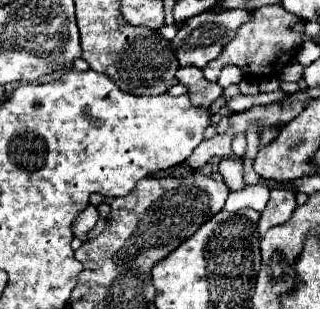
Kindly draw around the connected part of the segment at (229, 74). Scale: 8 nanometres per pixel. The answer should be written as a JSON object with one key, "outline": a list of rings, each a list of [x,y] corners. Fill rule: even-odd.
{"outline":[[[226,67],[224,71],[220,71],[220,75],[218,75],[218,83],[226,89],[228,85],[232,85],[232,83],[240,83],[244,79],[244,73],[242,73],[242,69],[240,67]]]}

